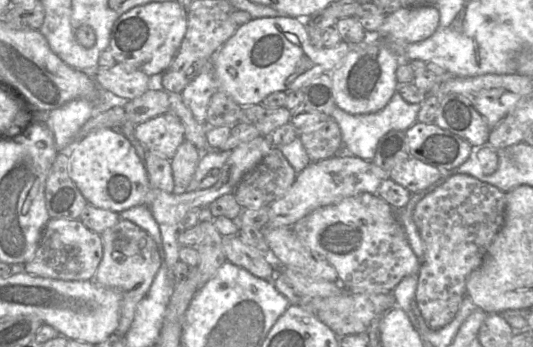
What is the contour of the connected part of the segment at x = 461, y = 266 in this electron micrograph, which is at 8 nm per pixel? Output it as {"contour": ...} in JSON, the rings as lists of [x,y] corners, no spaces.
{"contour":[[[467,174],[452,175],[417,203],[413,218],[424,243],[424,255],[420,259],[416,301],[421,316],[430,329],[438,330],[456,316],[467,295],[467,279],[482,264],[491,243],[504,224],[505,211],[506,192]]]}

